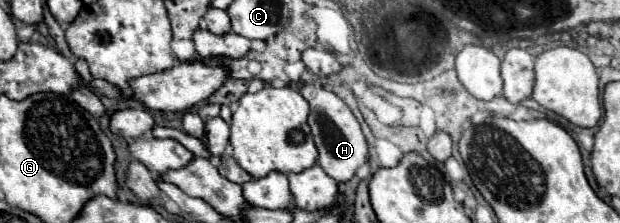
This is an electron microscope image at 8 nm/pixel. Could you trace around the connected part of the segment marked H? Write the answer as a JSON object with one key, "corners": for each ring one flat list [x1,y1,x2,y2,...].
{"corners":[[303,84,299,88,299,92,305,96,305,100,311,106,313,116,309,116,309,126,311,126,313,138,315,138,315,146,319,150,317,164,337,182,347,182,349,178,353,178,355,170,367,162,367,142,363,138,357,118,353,116,349,106,337,94,333,94,331,90,323,88,323,86]]}

